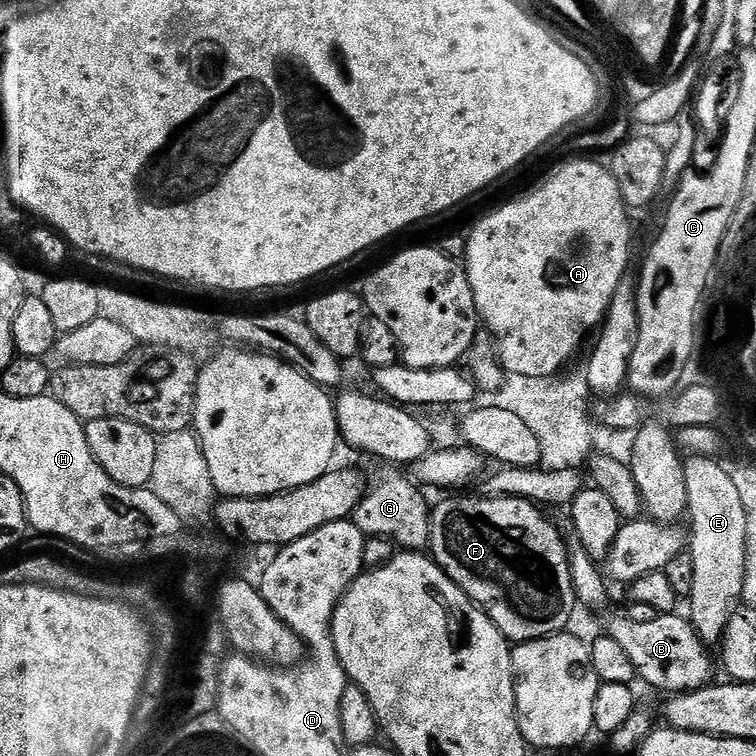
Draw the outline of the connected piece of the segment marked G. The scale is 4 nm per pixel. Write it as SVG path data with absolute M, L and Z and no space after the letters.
M380 472L373 484L371 481L362 502L350 517L365 537L381 536L392 541L400 550L424 550L429 547L432 539L430 504L424 501L423 494L419 492L421 489L409 480L396 472Z

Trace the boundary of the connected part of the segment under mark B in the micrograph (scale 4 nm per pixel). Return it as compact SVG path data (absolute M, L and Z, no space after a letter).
M627 614L612 616L606 634L622 645L634 662L637 677L664 694L693 692L713 683L712 656L709 645L700 640L688 618L680 614L657 614L654 622L630 622Z

